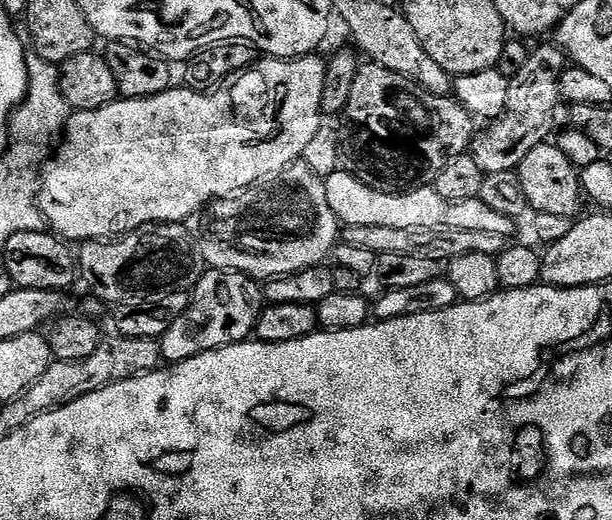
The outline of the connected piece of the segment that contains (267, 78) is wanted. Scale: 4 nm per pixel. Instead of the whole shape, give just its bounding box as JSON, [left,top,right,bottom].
[38,54,325,241]

